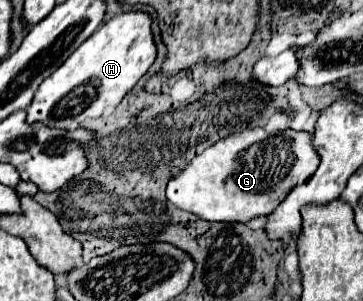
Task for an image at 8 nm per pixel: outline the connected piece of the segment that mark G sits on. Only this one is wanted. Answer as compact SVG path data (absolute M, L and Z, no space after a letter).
M264 128L242 130L198 154L168 182L166 198L204 220L248 222L274 212L296 184L306 182L316 172L318 164L320 156L314 152L310 132L286 128L272 136Z

